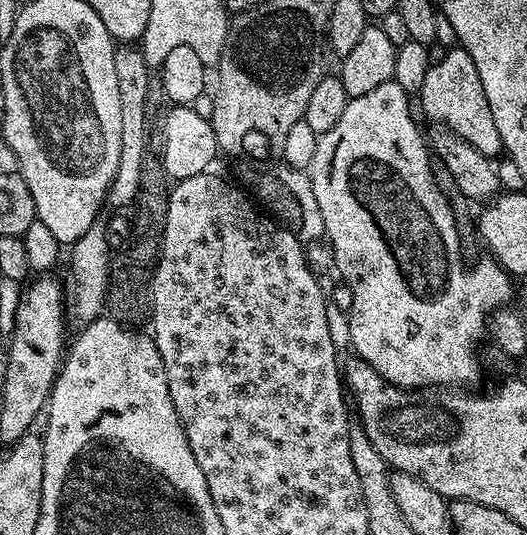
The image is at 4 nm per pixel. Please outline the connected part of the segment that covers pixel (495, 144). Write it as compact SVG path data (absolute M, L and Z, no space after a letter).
M461 47L448 49L430 66L428 75L424 75L424 87L420 94L422 109L439 126L451 129L464 143L472 143L480 155L494 159L503 152L500 131L496 128L496 119L492 119L492 107L488 95L484 95L484 83L472 55Z

